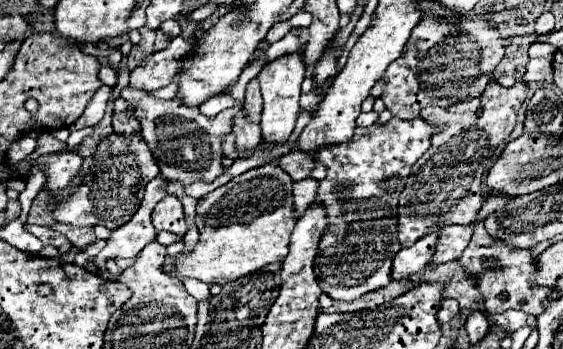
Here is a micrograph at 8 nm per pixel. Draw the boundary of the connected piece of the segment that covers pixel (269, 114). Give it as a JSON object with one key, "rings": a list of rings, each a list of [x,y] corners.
{"rings":[[[299,52],[285,54],[269,64],[263,66],[257,80],[261,84],[261,96],[263,96],[263,114],[261,114],[261,130],[263,130],[263,142],[265,144],[285,144],[295,128],[295,120],[299,114],[299,94],[301,94],[301,82],[305,78],[305,64],[299,56]]]}

